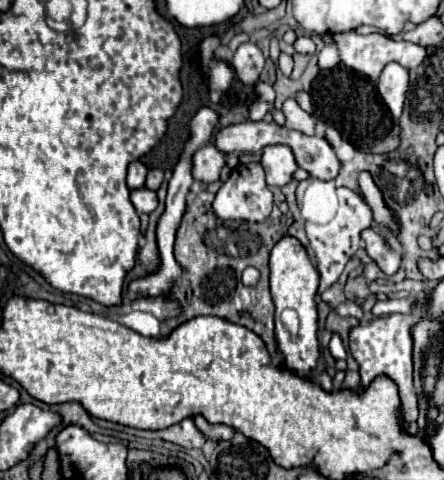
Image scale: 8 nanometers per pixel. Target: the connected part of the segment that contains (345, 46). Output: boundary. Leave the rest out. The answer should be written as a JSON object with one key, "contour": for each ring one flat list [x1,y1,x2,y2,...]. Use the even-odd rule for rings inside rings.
{"contour":[[348,31,348,33,340,33,340,35,334,35,334,43,338,45,340,49,340,61,342,65,370,77,372,81,376,81,382,73,382,69,396,61,400,63,402,67,406,69,414,69,418,67,420,63,424,63,426,59,426,49,416,45,416,43,408,43,408,41,394,41,392,37,384,35,384,33,370,33,370,35,358,35,354,31]]}

